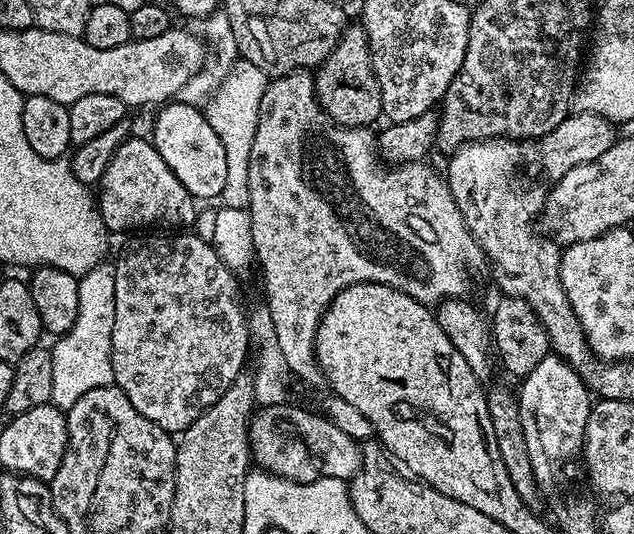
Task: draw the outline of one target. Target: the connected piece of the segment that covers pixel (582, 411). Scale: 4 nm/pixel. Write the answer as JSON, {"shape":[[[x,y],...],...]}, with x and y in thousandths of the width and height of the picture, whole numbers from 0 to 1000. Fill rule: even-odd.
{"shape":[[[871,661],[850,676],[838,699],[826,702],[820,717],[822,732],[814,734],[819,788],[825,796],[825,826],[831,826],[831,856],[838,856],[838,878],[855,914],[879,912],[885,904],[891,873],[909,852],[912,858],[923,835],[932,734],[915,699]]]}

